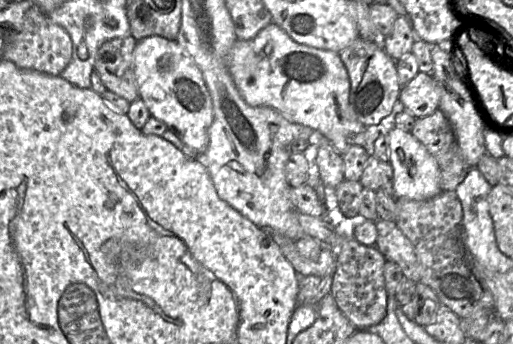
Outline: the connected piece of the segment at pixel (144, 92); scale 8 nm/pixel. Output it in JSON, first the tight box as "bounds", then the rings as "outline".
{"bounds":[133,36,214,155],"outline":[[[149,36],[137,41],[133,51],[133,74],[139,97],[144,101],[151,116],[163,121],[189,148],[204,155],[208,143],[208,130],[214,119],[212,98],[203,73],[193,57],[175,39]]]}

